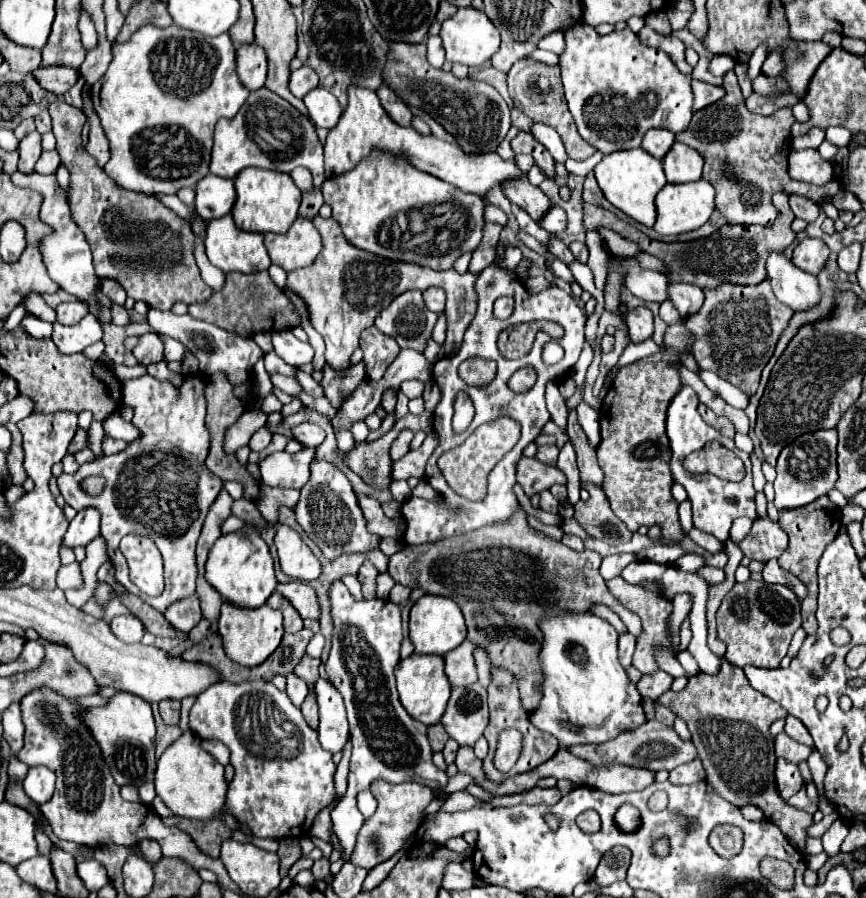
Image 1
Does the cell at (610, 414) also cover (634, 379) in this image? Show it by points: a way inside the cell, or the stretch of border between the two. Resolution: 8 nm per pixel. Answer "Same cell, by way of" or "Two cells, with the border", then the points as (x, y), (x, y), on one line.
Same cell, by way of (623, 397)

